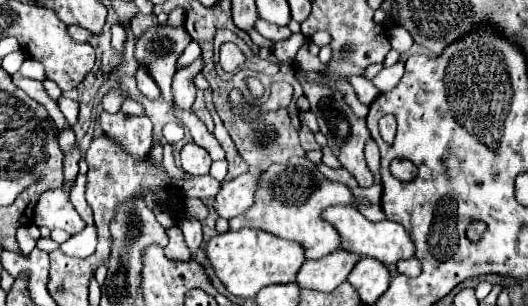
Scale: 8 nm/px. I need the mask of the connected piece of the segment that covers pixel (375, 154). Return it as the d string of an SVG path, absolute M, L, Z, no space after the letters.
M369 140L365 144L365 156L367 156L369 170L371 170L373 178L375 178L375 184L381 186L383 182L381 182L381 166L379 166L379 148L377 148L377 144L373 140Z

